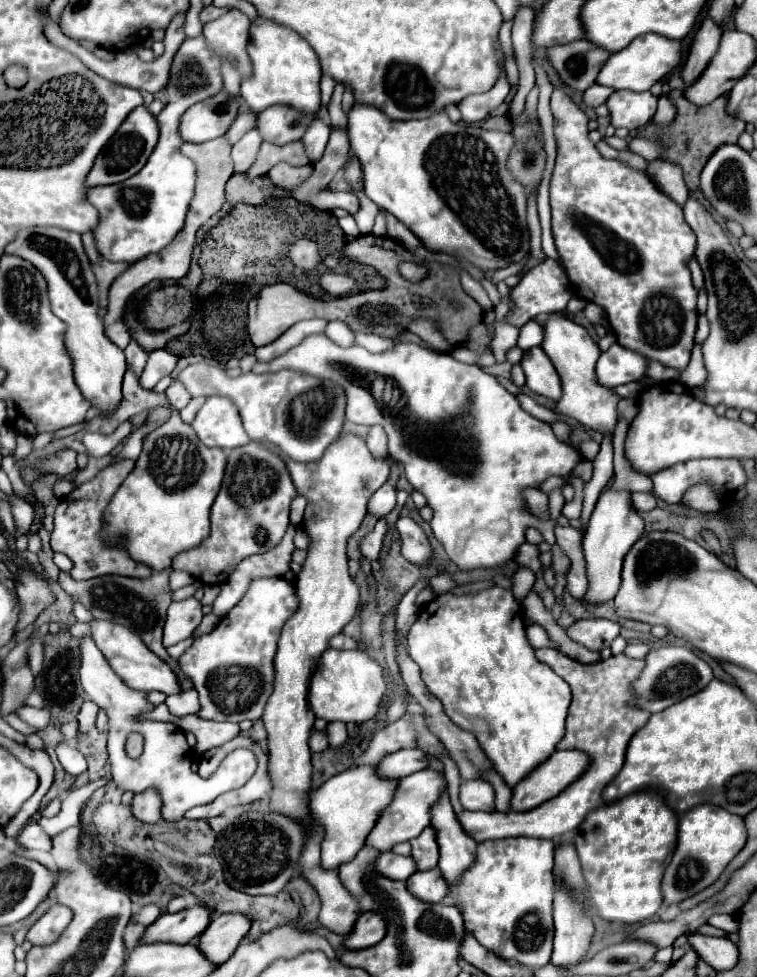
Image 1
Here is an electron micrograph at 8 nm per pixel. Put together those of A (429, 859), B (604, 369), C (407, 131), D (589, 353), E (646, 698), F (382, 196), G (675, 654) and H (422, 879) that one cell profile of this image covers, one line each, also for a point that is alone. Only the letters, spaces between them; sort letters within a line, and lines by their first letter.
A
B
C F
D
E G
H

